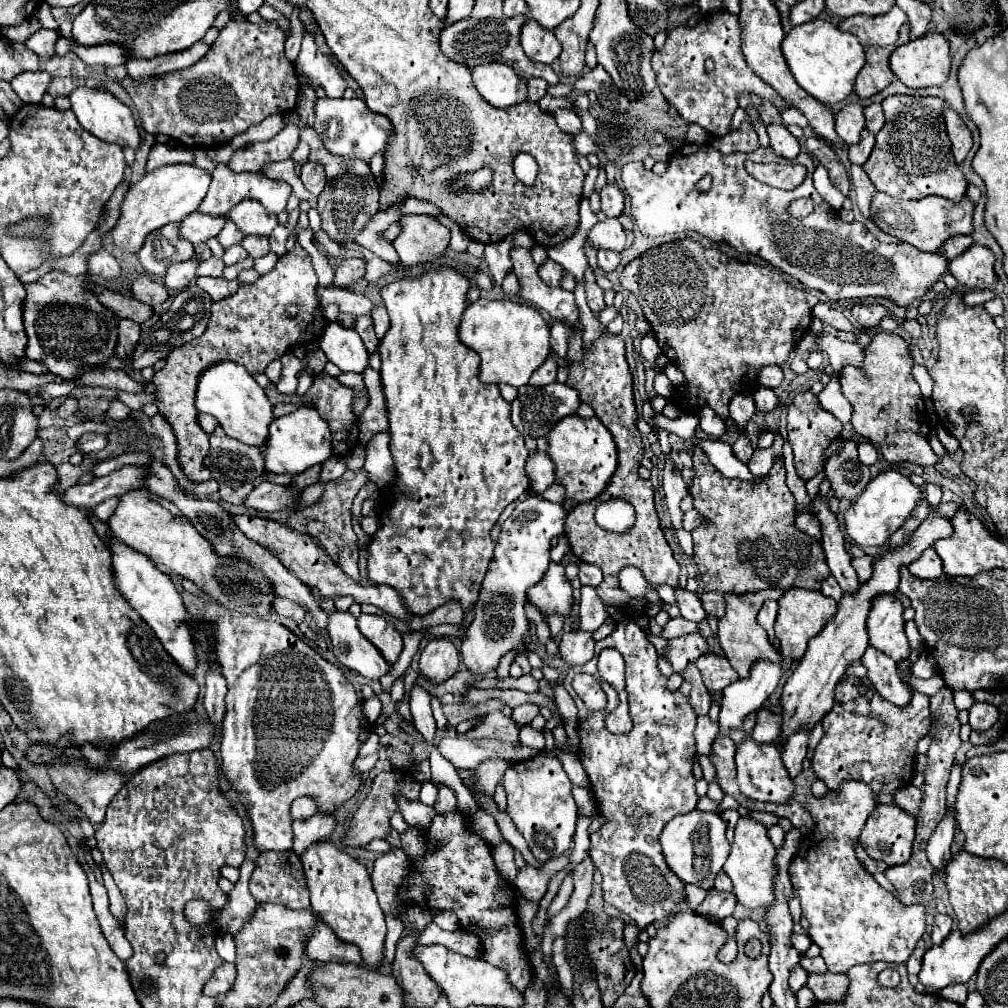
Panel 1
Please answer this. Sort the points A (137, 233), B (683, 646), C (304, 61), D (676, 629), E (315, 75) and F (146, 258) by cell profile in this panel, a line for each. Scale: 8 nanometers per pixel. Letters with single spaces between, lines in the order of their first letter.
A
B
C E
D
F

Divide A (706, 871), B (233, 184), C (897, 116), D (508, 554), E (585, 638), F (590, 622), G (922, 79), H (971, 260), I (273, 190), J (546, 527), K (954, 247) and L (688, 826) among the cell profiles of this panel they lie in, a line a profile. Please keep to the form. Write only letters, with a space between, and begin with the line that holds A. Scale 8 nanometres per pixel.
A L
B I
C
D J
E
F
G
H
K

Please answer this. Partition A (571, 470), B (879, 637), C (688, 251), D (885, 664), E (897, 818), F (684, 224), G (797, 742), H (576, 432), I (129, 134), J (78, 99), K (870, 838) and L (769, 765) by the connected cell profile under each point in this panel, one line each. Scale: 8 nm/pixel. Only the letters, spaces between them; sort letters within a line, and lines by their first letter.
A H
B
C
D
E K
F
G
I J
L

